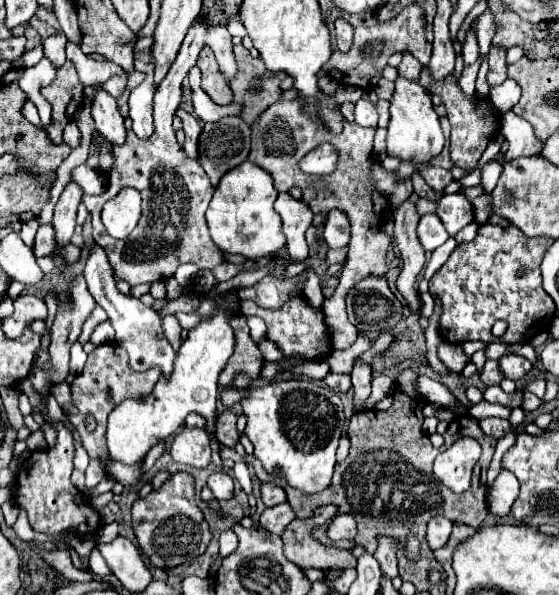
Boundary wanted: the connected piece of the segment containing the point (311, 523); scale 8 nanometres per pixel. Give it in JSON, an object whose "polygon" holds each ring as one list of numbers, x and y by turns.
{"polygon":[[321,505,319,509,313,511,311,517,307,519,295,519,285,533,281,535,283,545,285,545,285,557,289,557,289,561,293,561,297,567,301,569,321,569,321,571,329,571,329,569,347,569,347,567,357,567,357,557,353,555,351,549,337,549,333,545,323,545,321,541,317,541,313,537,313,529,325,525,327,521,331,521,337,515,337,507,335,505]]}

